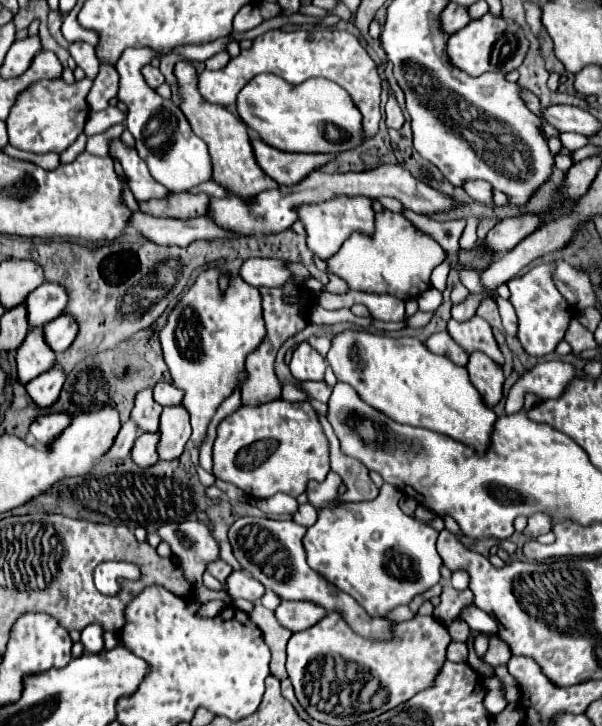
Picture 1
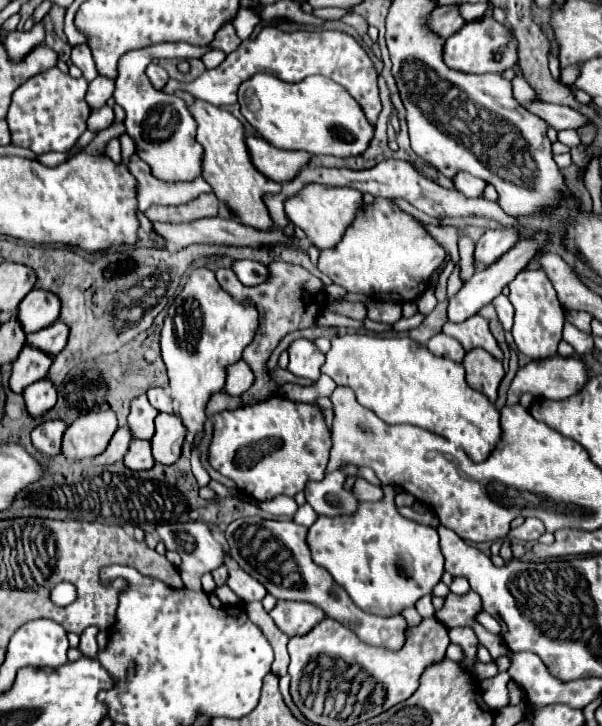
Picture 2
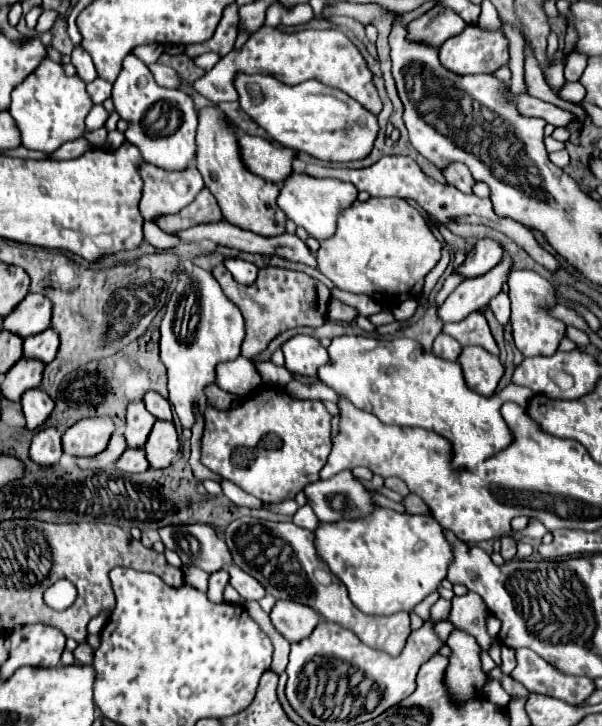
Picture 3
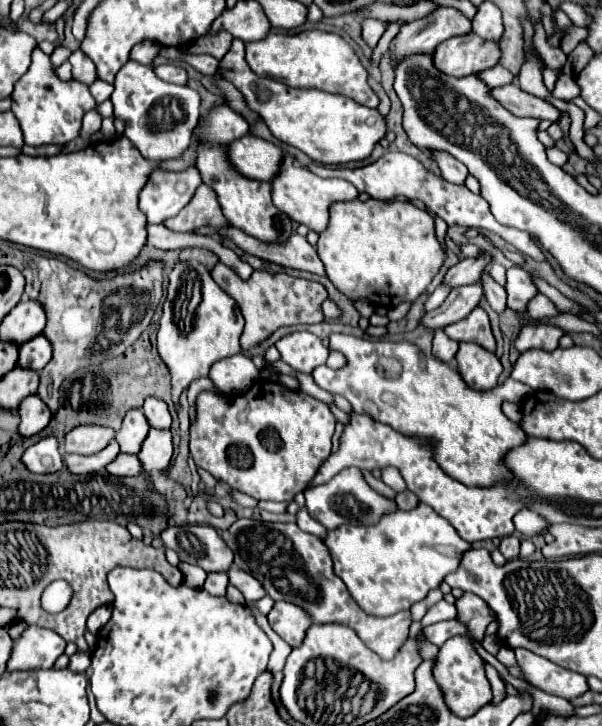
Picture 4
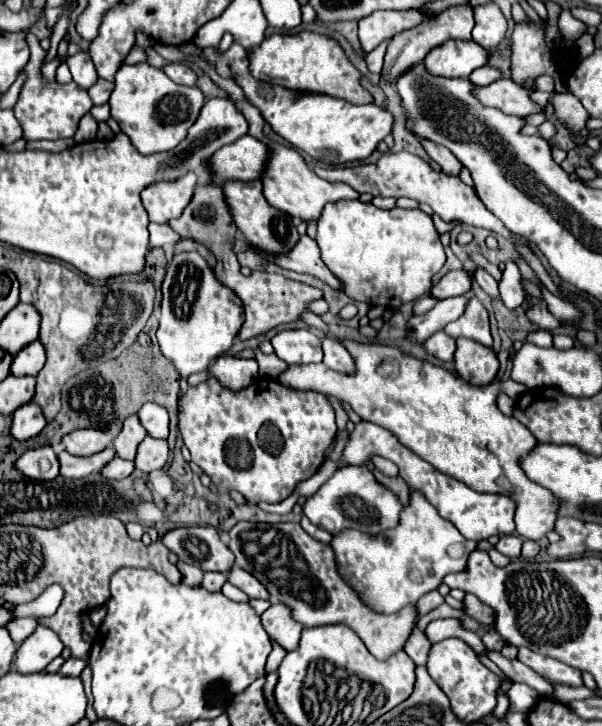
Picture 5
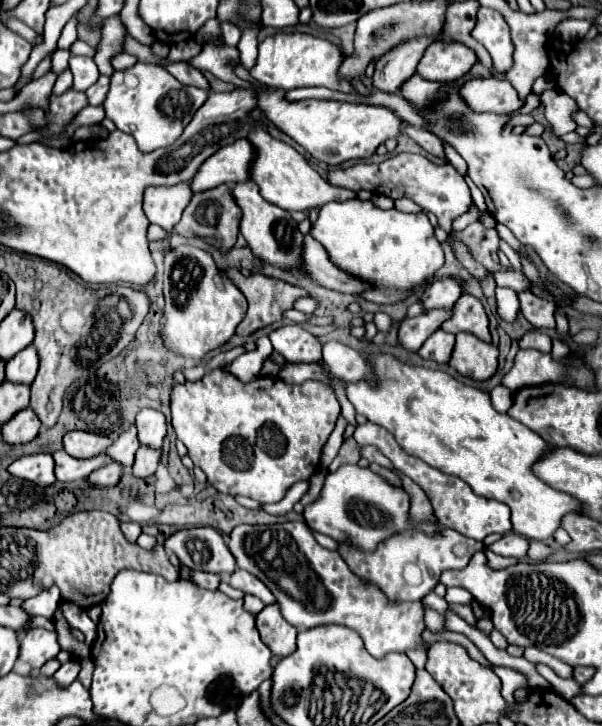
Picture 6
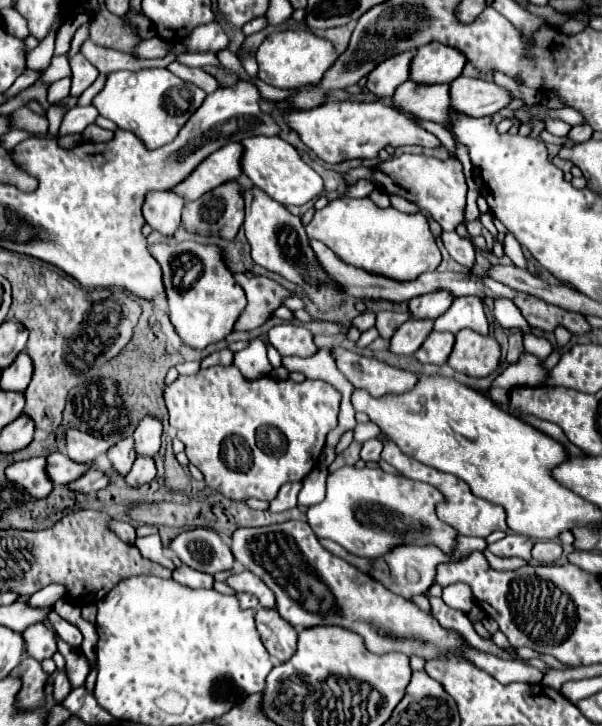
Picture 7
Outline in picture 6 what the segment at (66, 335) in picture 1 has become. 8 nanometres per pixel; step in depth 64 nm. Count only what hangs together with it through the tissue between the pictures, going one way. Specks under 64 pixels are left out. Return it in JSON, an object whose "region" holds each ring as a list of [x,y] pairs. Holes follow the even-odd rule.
{"region":[[[32,346],[18,352],[8,364],[6,364],[6,382],[12,384],[24,384],[30,386],[34,376],[38,372],[38,356]]]}

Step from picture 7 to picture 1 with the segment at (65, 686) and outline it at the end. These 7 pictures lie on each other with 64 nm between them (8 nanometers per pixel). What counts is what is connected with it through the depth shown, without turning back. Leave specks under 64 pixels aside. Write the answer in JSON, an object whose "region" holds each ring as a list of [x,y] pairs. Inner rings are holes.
{"region":[[[90,624],[82,630],[82,638],[80,642],[84,644],[84,650],[86,652],[92,652],[92,654],[100,654],[102,652],[102,628],[98,624]]]}

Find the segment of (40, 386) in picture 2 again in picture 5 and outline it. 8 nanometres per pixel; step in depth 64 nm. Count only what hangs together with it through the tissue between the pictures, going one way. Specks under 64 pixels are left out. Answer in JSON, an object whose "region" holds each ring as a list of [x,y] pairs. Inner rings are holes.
{"region":[[[30,402],[30,404],[20,406],[20,410],[16,410],[12,414],[10,436],[14,440],[30,440],[30,438],[38,436],[44,426],[46,426],[46,420],[44,420],[40,408],[36,408],[36,404]]]}

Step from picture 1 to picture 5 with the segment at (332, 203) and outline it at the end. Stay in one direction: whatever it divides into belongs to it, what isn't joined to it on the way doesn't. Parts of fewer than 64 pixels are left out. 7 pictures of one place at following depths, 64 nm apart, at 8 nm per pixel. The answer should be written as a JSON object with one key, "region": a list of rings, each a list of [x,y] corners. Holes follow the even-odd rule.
{"region":[[[156,44],[154,48],[156,48],[156,52],[162,54],[168,62],[180,62],[180,60],[196,62],[204,72],[210,74],[210,78],[212,78],[220,88],[224,88],[224,90],[228,92],[228,96],[230,96],[232,100],[236,100],[236,104],[242,104],[242,114],[244,114],[244,118],[248,120],[248,134],[268,146],[268,160],[266,160],[266,166],[264,166],[264,174],[262,174],[262,178],[260,178],[260,180],[262,180],[262,186],[264,186],[262,192],[264,192],[264,198],[268,200],[268,204],[280,208],[282,212],[288,212],[290,216],[298,216],[298,218],[302,218],[302,220],[308,222],[308,220],[316,220],[316,218],[320,216],[324,204],[328,204],[328,202],[336,202],[336,200],[344,200],[344,198],[348,198],[348,200],[350,200],[350,198],[358,198],[358,192],[356,192],[354,188],[348,188],[346,184],[332,184],[332,182],[322,180],[312,168],[308,168],[308,164],[304,162],[304,158],[302,158],[294,148],[282,146],[282,144],[272,142],[270,138],[266,138],[264,132],[262,132],[262,128],[264,128],[264,118],[260,110],[244,98],[244,92],[242,92],[232,80],[224,80],[224,78],[216,76],[214,70],[208,68],[208,66],[200,60],[202,56],[196,56],[196,58],[184,56],[184,54],[178,52],[178,48],[174,48],[174,46]]]}

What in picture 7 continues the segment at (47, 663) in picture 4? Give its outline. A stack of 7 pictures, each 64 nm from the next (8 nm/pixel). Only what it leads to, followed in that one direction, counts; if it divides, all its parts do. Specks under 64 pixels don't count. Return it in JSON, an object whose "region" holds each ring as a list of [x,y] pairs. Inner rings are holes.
{"region":[[[42,622],[40,624],[32,624],[26,628],[26,632],[22,634],[26,640],[26,654],[36,658],[38,662],[42,662],[44,658],[52,658],[56,652],[56,634],[46,628]]]}

